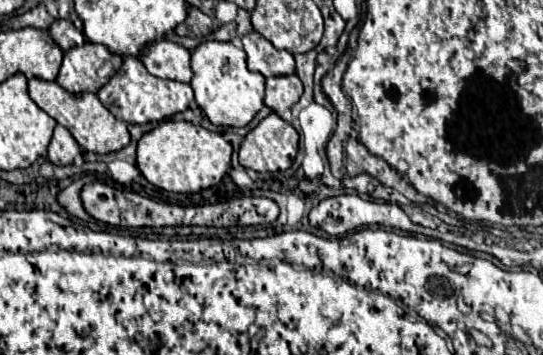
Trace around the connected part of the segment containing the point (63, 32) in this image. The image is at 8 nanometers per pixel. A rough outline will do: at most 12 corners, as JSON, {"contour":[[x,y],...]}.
{"contour":[[57,19],[49,33],[63,49],[79,47],[85,35],[71,21]]}

